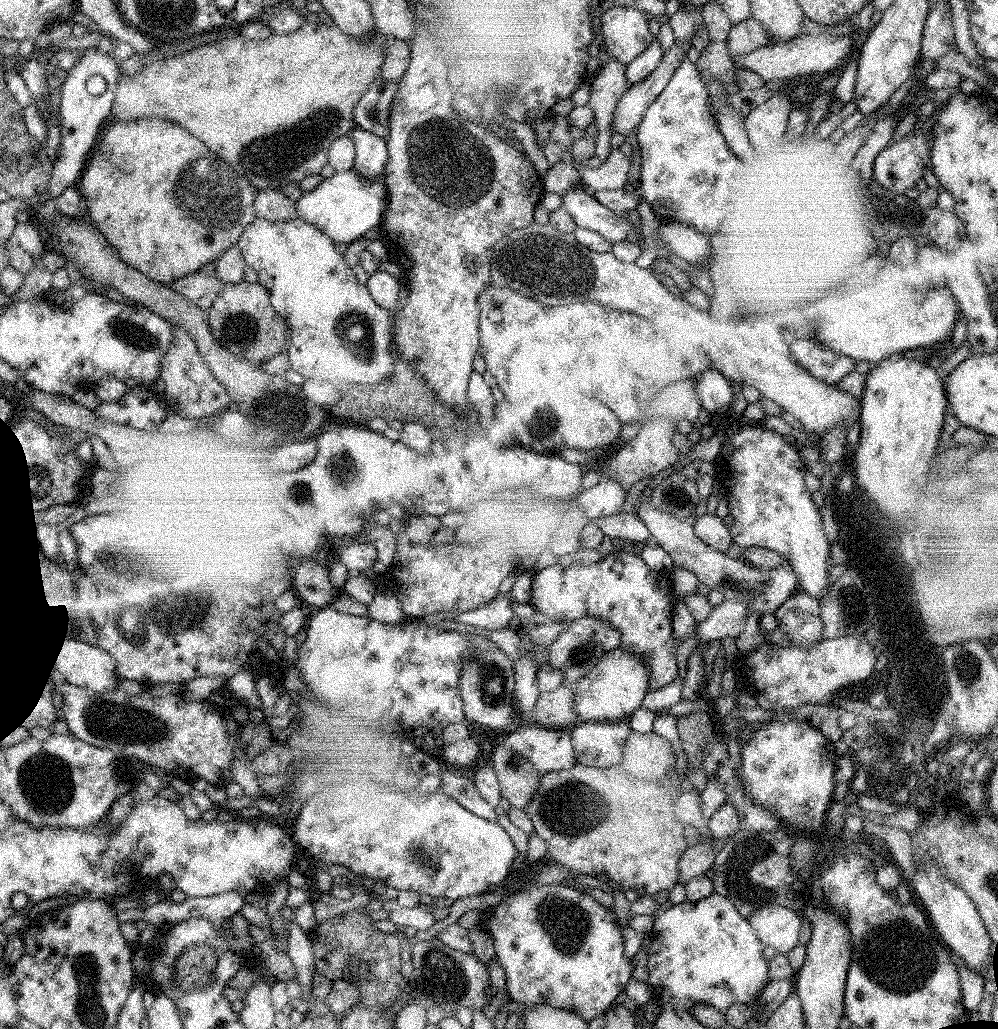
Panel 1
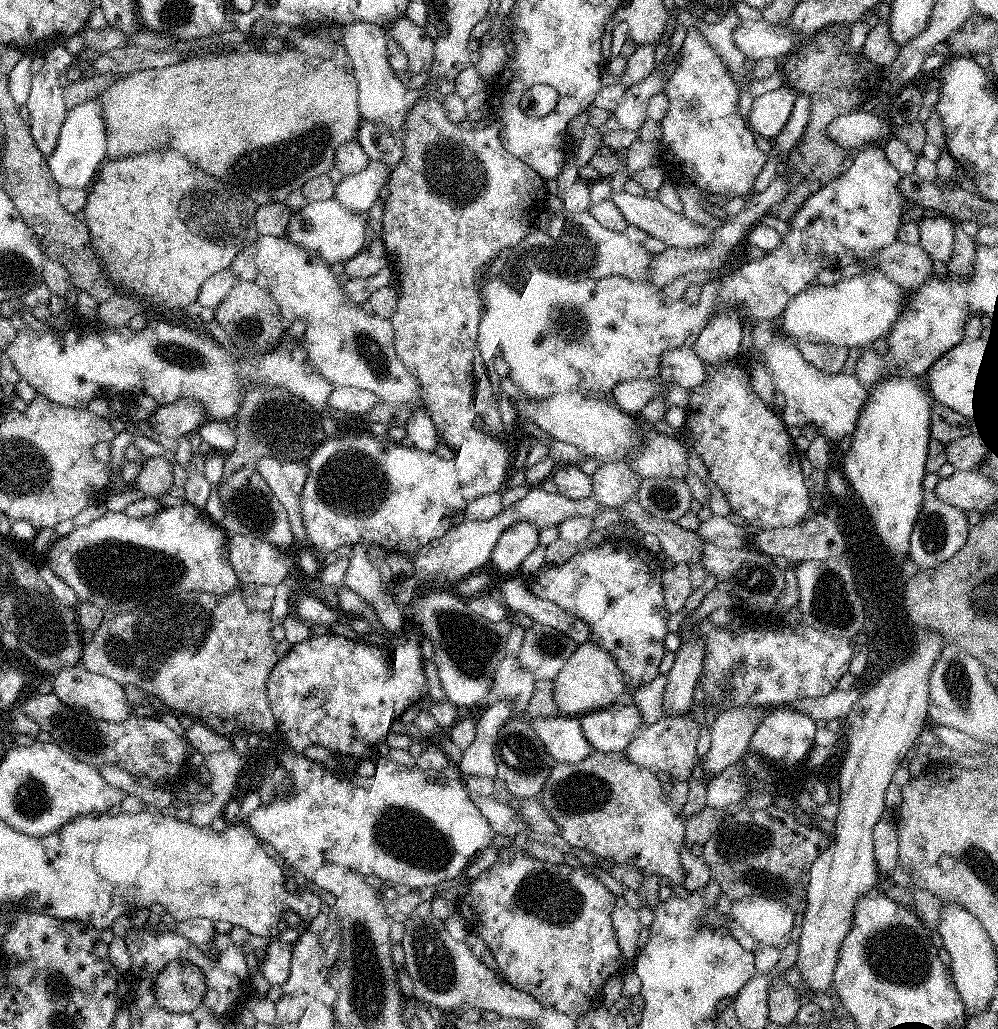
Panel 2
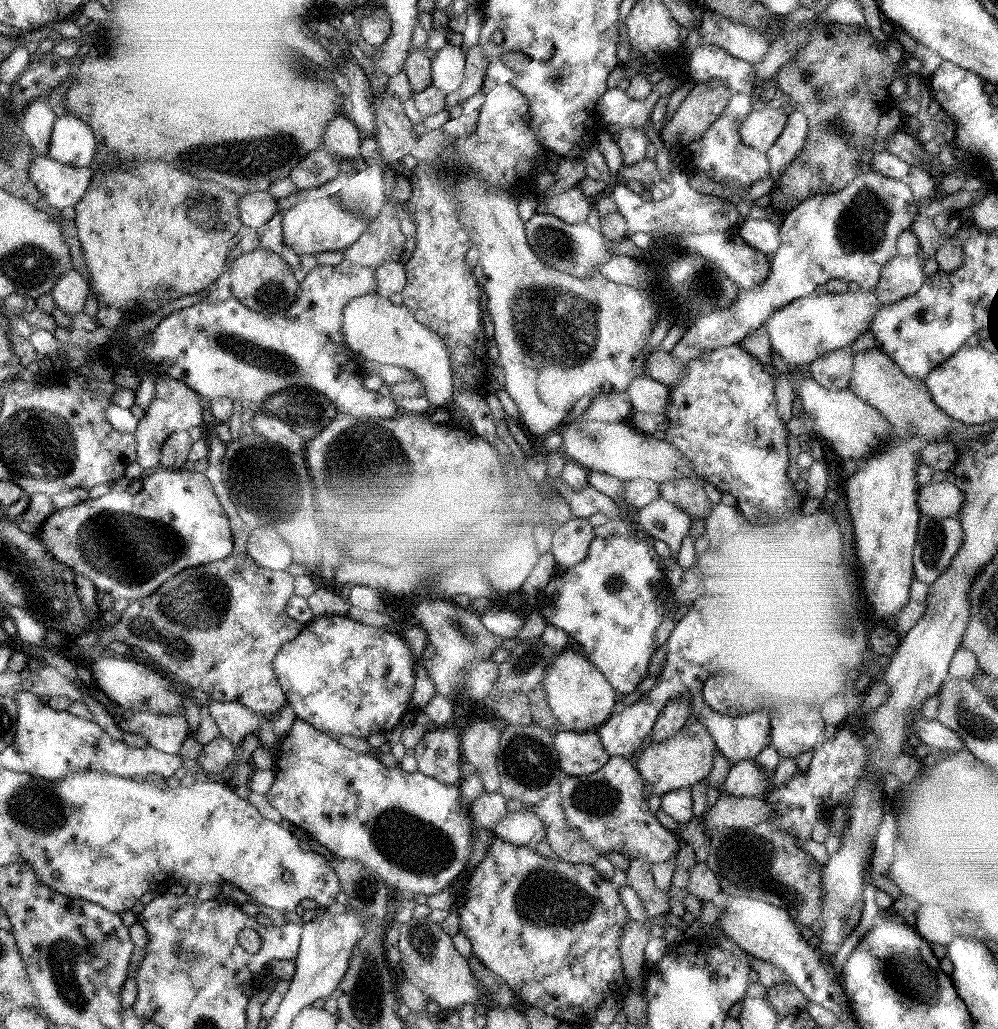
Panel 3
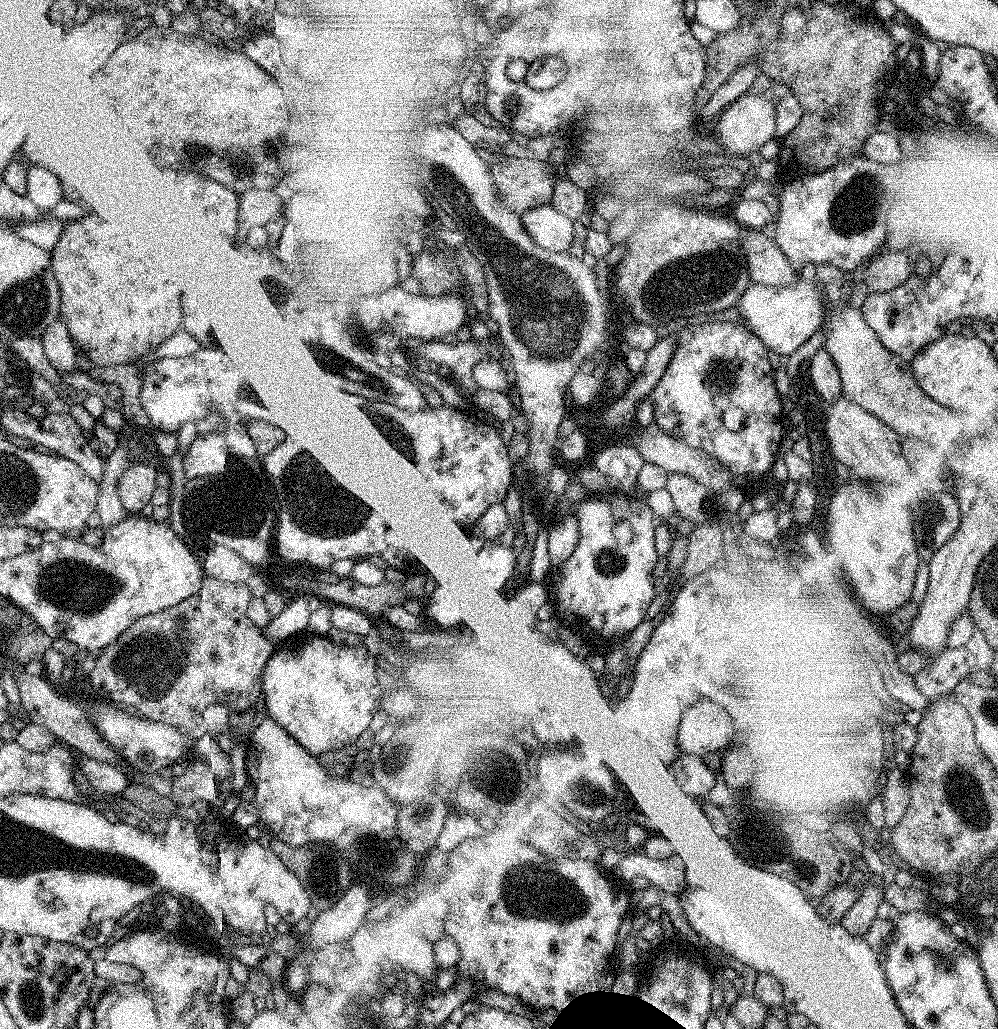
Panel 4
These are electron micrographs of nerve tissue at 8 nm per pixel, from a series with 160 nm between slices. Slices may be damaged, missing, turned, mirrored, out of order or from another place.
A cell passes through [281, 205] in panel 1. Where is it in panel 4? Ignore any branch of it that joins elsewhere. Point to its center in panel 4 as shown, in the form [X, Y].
[257, 206]

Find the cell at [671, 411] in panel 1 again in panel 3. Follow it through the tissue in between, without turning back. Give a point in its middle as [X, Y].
[613, 407]

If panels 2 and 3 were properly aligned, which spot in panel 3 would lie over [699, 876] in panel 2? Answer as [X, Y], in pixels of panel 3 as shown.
[705, 885]

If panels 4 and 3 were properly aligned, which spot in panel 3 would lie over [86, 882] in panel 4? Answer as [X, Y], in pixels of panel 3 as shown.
[117, 844]

